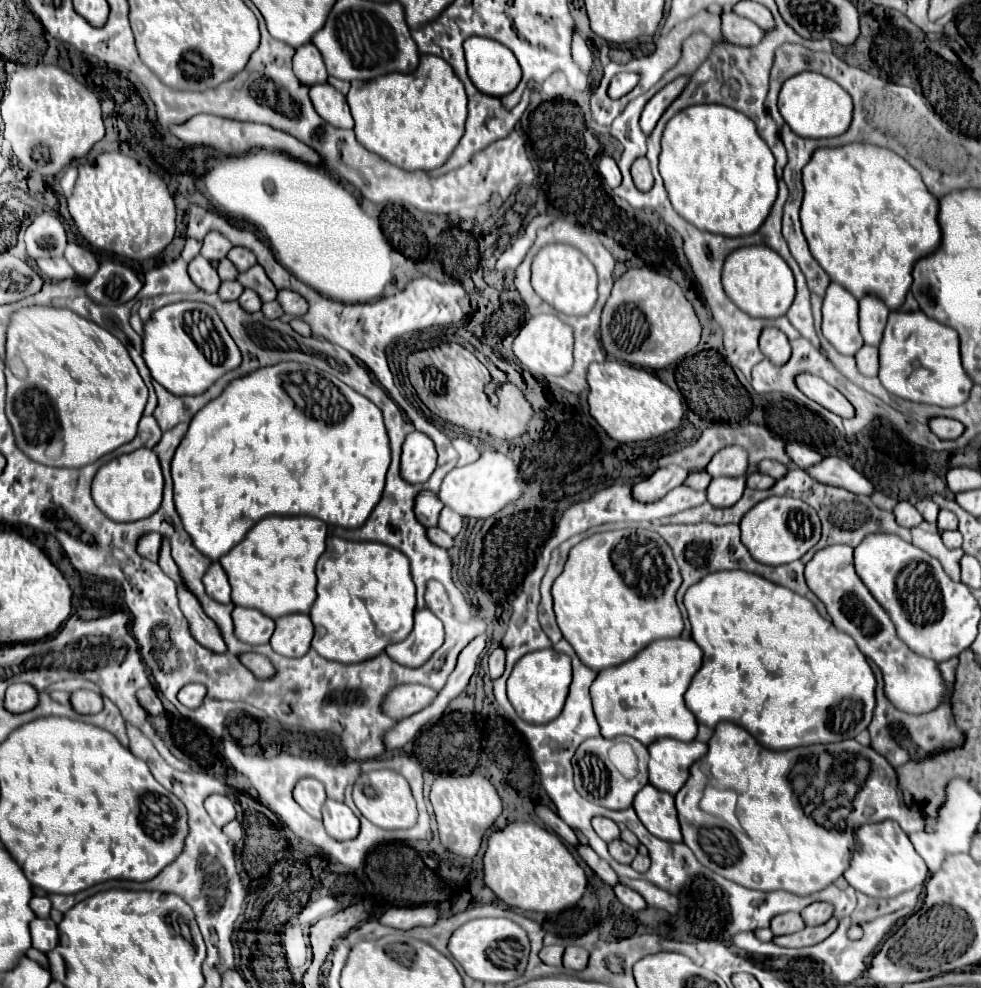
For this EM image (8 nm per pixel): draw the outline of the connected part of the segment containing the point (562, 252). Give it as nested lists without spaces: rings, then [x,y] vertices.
[[[548,244],[532,260],[532,288],[544,302],[548,302],[558,312],[570,316],[586,314],[598,298],[596,286],[598,286],[598,278],[592,262],[574,246]]]

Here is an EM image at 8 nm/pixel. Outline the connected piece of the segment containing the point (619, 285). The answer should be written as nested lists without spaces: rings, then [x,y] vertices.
[[[650,268],[626,270],[616,282],[602,308],[600,342],[616,360],[632,366],[662,370],[684,358],[700,342],[702,326],[692,304],[684,298],[680,286],[668,276]]]

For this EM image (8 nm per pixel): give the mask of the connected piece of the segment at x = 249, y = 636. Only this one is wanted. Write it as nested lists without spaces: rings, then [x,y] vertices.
[[[236,606],[232,610],[234,634],[248,644],[266,644],[274,632],[274,620],[254,608]]]

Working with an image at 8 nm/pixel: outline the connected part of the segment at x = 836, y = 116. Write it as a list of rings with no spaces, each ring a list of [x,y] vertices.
[[[806,70],[800,74],[790,76],[780,90],[778,96],[778,110],[786,124],[798,136],[806,138],[834,138],[848,130],[852,122],[852,98],[850,94],[836,84],[834,80],[826,78],[824,74]]]

